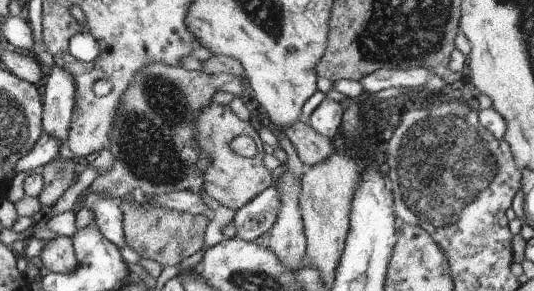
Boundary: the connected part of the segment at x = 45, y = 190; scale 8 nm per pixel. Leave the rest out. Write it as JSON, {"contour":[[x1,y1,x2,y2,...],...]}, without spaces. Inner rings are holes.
{"contour":[[67,153,65,156,57,156,41,167,39,174,43,185,41,193,36,197,40,205,50,208,73,183,75,161,76,159]]}

